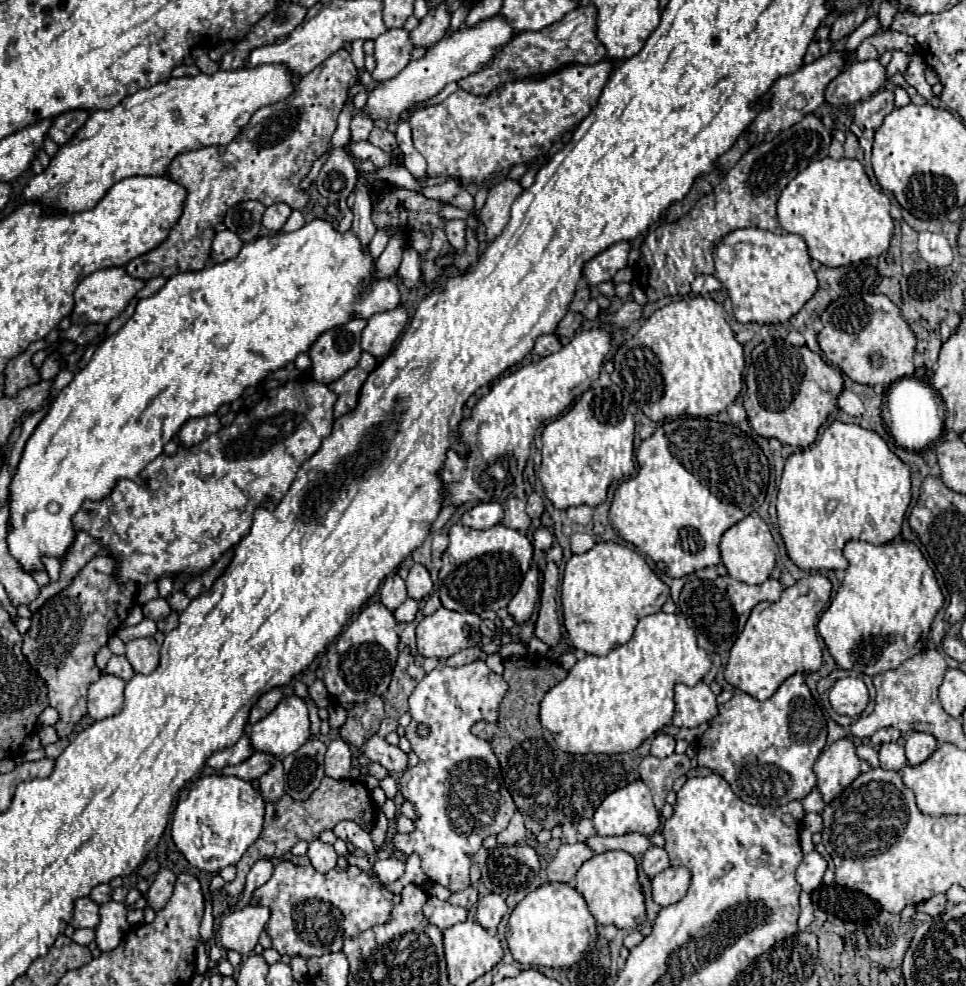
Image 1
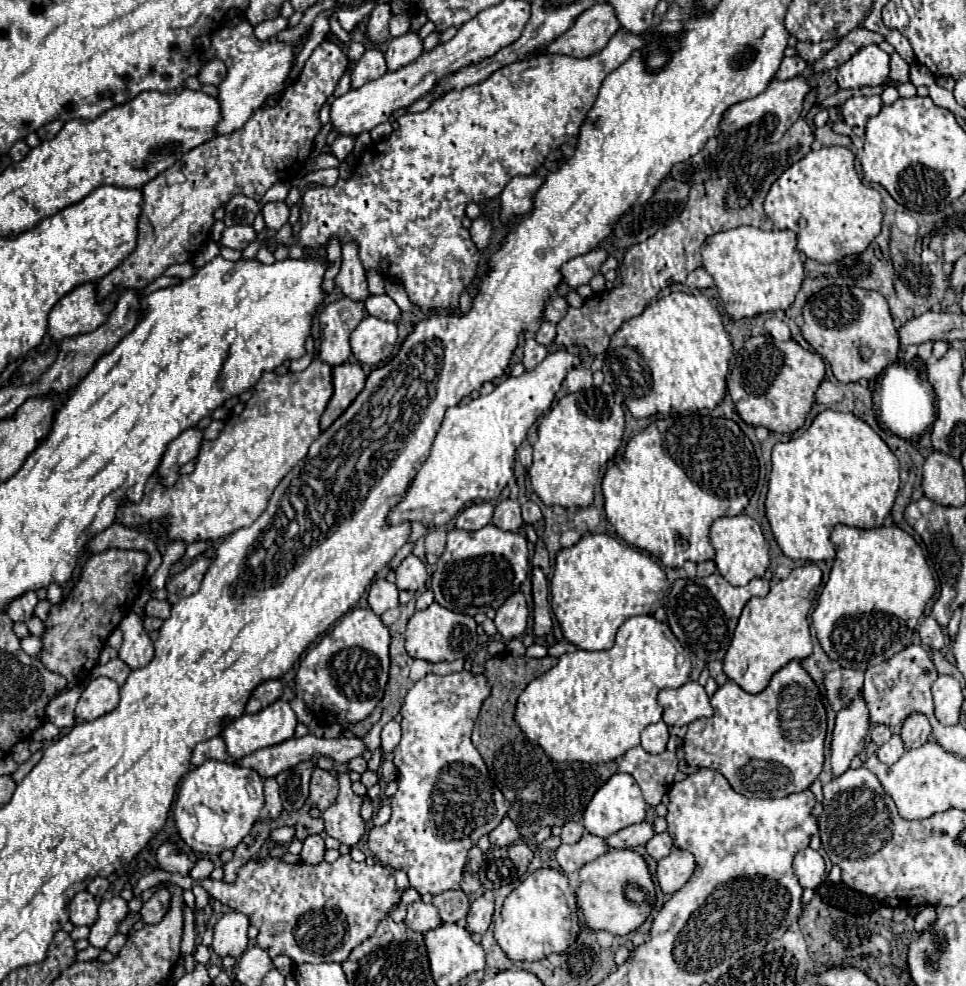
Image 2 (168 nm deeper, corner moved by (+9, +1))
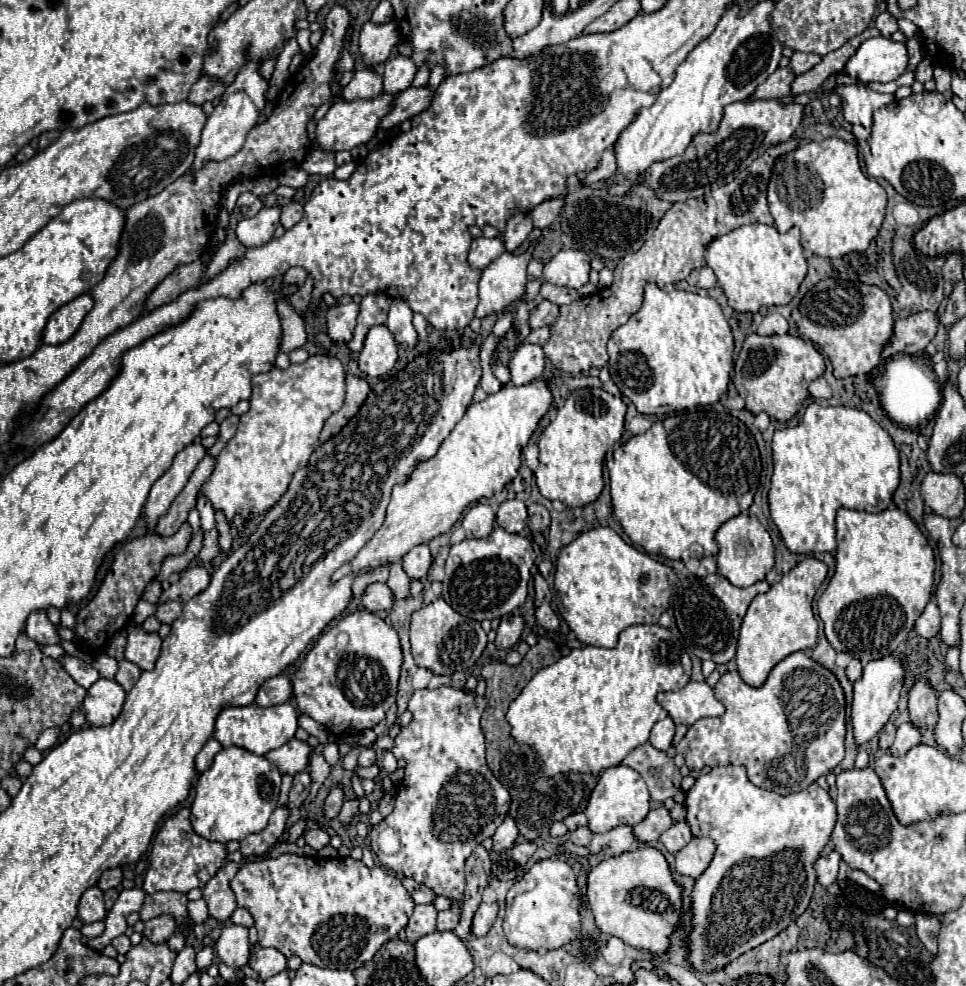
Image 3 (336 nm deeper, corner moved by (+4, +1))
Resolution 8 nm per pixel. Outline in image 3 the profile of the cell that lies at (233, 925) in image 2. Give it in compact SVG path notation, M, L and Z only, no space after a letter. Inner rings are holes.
M224 926L220 938L216 942L216 952L224 964L238 970L250 958L250 942L248 942L248 928L246 926Z

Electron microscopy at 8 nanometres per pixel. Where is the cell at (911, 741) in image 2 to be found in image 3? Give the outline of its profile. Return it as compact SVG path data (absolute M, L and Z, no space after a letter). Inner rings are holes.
M916 682L908 692L908 712L914 728L934 728L938 722L936 692L928 682Z

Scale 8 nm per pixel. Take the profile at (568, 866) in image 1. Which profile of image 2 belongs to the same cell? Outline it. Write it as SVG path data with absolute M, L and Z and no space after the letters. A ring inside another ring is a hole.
M585 832L577 844L561 844L557 848L557 862L565 874L573 874L587 862L593 862L595 858L603 856L607 850L609 846L605 838Z

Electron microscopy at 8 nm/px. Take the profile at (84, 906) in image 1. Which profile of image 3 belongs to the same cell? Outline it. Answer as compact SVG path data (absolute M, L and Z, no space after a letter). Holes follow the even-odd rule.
M92 886L82 894L80 904L78 904L78 918L84 924L92 924L92 922L106 918L104 896L102 896L102 890L98 886Z

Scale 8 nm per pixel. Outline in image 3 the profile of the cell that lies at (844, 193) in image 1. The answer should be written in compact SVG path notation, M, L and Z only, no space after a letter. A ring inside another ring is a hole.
M826 138L776 160L768 184L768 206L778 232L798 226L804 250L822 258L842 258L850 252L864 252L876 238L886 214L886 192L862 174L856 146Z

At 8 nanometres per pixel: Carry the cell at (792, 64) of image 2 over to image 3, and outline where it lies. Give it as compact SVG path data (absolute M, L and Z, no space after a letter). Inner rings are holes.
M790 66L778 68L764 84L760 84L756 88L752 98L780 98L780 96L788 96L794 78L796 78L796 74L792 72Z

